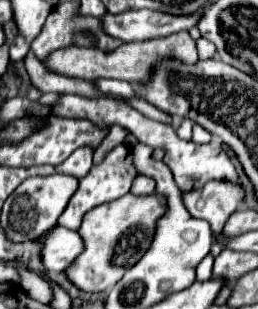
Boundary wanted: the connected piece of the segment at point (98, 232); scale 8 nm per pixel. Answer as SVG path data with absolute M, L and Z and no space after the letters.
M126 194L114 202L106 202L86 212L78 234L84 240L84 250L66 268L66 276L74 286L84 292L104 292L116 286L128 268L132 268L148 250L156 220L166 212L166 200L162 196L134 196Z

